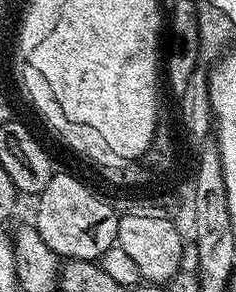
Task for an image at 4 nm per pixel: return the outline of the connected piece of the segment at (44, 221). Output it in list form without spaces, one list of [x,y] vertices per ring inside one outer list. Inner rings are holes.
[[[61,171],[54,172],[51,183],[47,183],[36,201],[37,230],[43,243],[47,243],[58,258],[97,261],[109,248],[117,245],[118,214],[106,198],[88,189],[79,178]]]

